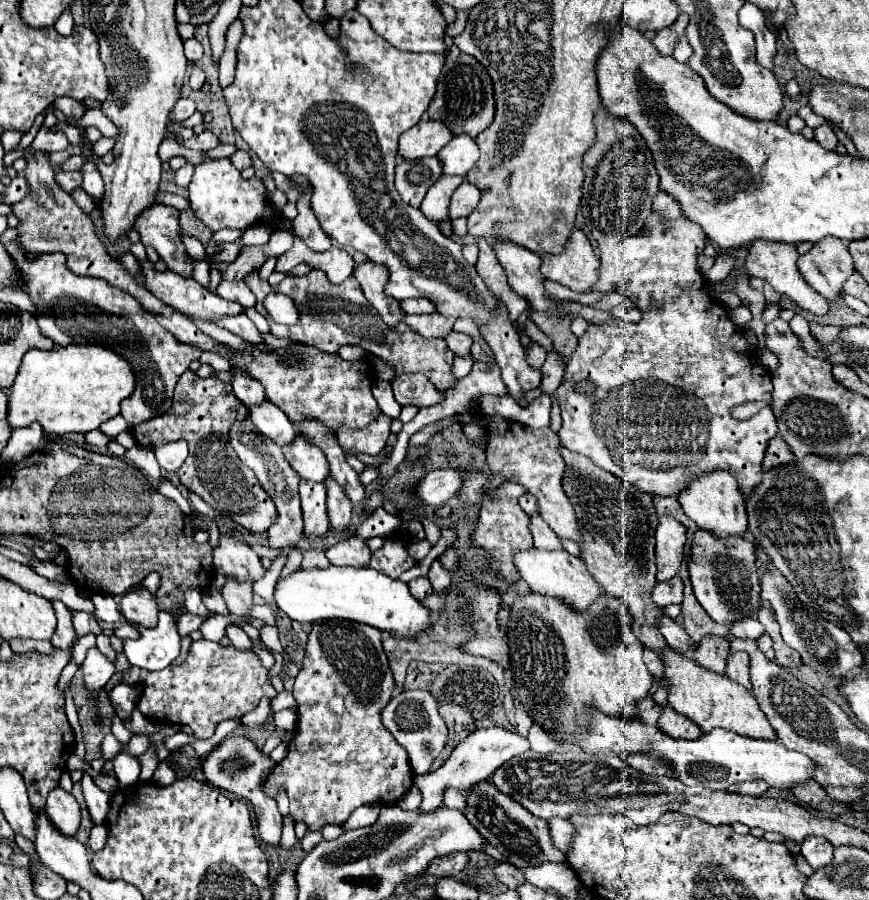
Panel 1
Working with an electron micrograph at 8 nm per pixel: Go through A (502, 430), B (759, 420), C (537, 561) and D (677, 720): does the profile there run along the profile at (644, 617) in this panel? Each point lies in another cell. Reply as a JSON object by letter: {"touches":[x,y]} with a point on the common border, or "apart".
{"A":{"touches":[566,494]},"B":{"touches":[590,459]},"C":{"touches":[591,575]},"D":"apart"}

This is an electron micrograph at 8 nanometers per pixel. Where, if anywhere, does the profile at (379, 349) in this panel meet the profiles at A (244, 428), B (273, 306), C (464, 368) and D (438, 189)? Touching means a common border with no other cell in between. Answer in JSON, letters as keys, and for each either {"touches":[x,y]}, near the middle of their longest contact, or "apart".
{"A":"apart","B":{"touches":[298,315]},"C":{"touches":[451,369]},"D":"apart"}

